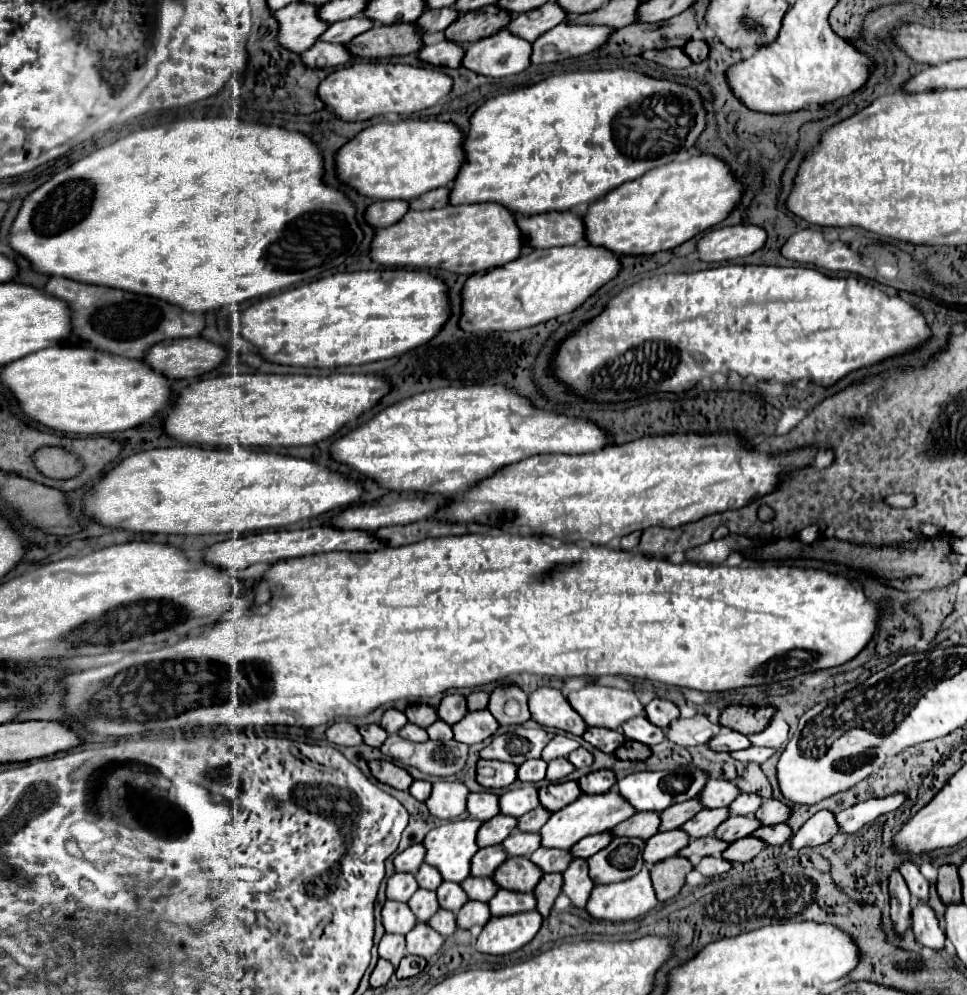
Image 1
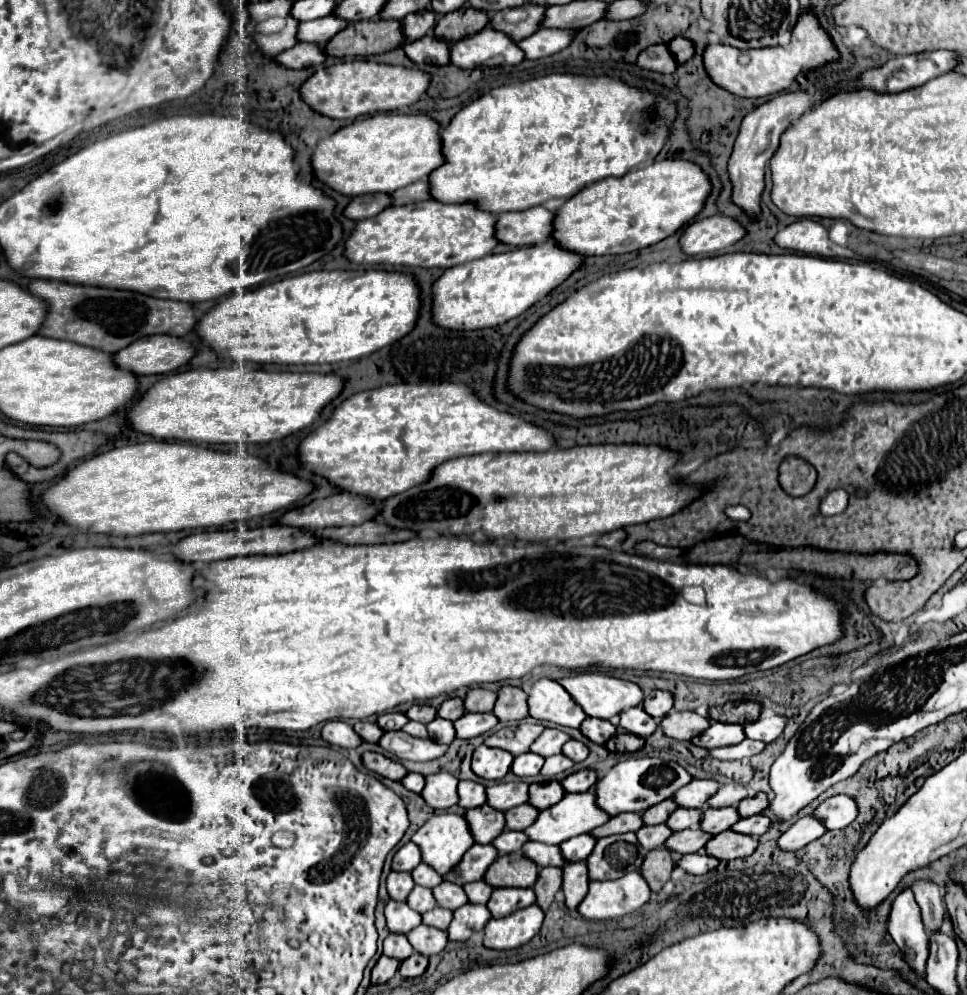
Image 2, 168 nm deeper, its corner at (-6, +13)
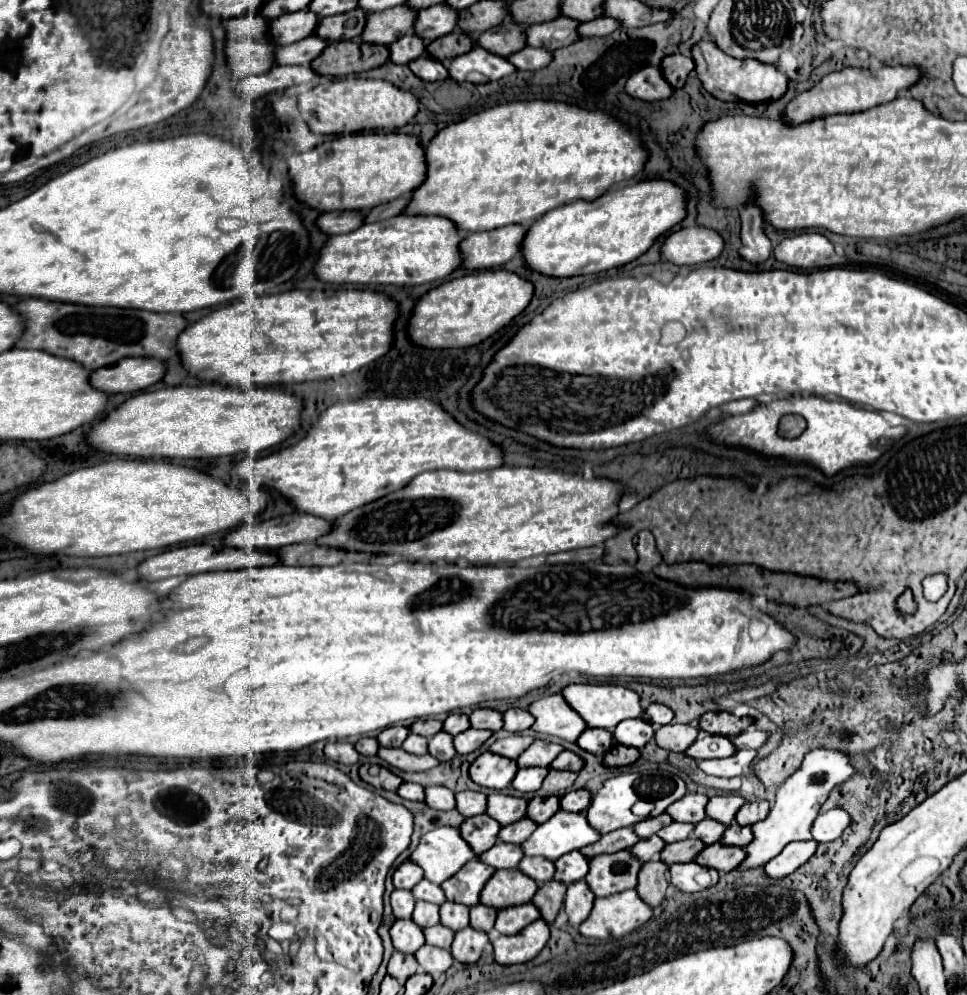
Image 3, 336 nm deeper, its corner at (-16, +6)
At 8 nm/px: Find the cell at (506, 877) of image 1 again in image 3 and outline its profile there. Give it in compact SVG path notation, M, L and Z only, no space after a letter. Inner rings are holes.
M500 869L492 879L486 883L480 901L488 903L496 909L504 909L510 905L520 905L532 901L534 893L538 891L538 883L524 875L518 869Z

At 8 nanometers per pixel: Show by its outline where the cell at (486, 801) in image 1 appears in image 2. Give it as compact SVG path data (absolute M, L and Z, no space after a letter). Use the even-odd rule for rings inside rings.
M470 780L458 784L458 806L462 806L464 810L470 810L482 804L486 804L486 792L482 784L476 784Z

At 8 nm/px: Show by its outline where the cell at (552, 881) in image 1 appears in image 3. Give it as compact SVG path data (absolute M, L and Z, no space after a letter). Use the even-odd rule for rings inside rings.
M552 879L536 891L532 903L536 903L536 907L540 907L540 915L548 923L554 923L556 913L564 905L564 895L566 895L566 883L560 883L560 881Z

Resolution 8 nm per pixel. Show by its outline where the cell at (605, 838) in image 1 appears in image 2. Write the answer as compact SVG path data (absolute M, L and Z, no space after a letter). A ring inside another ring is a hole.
M590 834L576 836L574 840L566 840L566 844L560 844L560 852L564 856L564 862L584 862L594 848L594 838Z

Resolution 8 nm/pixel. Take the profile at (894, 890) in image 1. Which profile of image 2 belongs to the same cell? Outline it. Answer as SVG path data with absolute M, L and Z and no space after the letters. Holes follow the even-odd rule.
M904 890L894 900L888 920L888 932L900 948L902 958L918 976L924 978L930 940L920 918L920 908L910 890Z

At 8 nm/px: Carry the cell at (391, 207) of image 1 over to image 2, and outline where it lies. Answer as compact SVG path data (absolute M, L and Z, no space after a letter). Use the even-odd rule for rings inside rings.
M362 194L350 200L350 204L344 208L344 216L350 220L364 220L372 218L374 214L380 214L388 206L390 206L388 194Z

